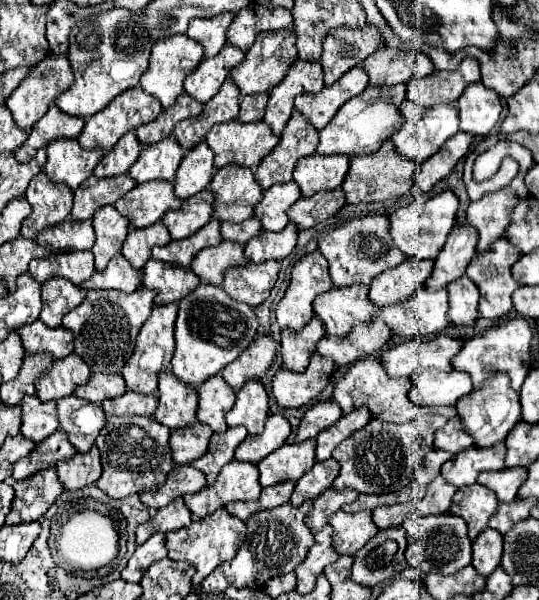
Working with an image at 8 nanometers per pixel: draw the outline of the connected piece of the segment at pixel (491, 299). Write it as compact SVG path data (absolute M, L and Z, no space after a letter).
M506 238L494 242L484 256L476 256L468 270L466 270L466 276L470 276L470 280L474 280L474 284L478 284L480 288L480 314L488 320L500 320L502 316L506 316L510 310L512 310L512 294L514 290L520 288L520 284L512 278L510 274L510 268L512 264L520 258L520 250L514 248Z

